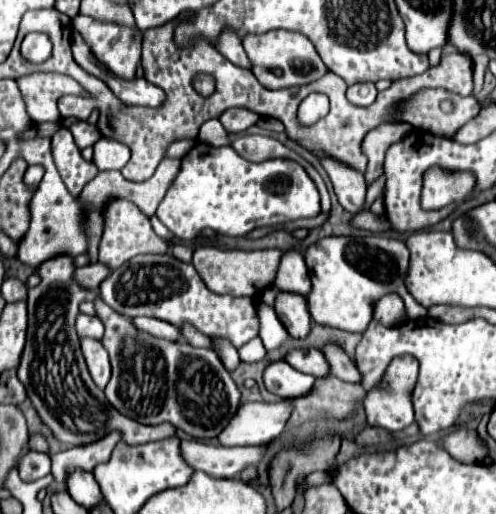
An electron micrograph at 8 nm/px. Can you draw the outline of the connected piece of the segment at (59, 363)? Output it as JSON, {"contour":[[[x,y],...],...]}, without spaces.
{"contour":[[[58,254],[36,268],[40,284],[28,290],[28,338],[18,366],[18,380],[24,384],[32,406],[40,420],[50,428],[56,440],[68,446],[84,446],[102,440],[110,432],[120,432],[126,444],[146,444],[174,436],[172,424],[144,426],[128,416],[122,416],[100,390],[82,356],[80,338],[76,334],[78,306],[86,300],[96,300],[96,292],[82,288],[74,278],[74,258]]]}

